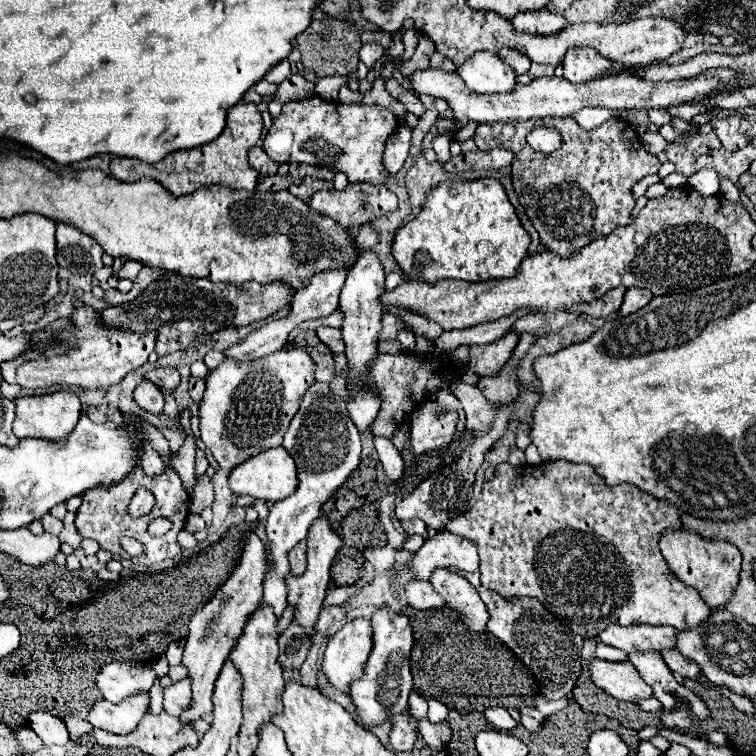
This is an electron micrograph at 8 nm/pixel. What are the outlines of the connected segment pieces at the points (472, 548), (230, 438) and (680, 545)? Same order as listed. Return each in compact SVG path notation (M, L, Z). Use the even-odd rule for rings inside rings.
M448 529L440 531L434 537L428 537L424 541L424 545L418 549L414 559L410 561L414 575L420 579L426 579L426 565L434 557L440 561L440 565L436 565L436 567L452 567L458 571L476 571L478 569L476 543L472 539L454 535Z
M284 347L254 361L224 359L206 377L206 391L198 407L200 439L222 469L234 469L248 457L282 445L288 423L312 381L314 361L298 347Z
M678 529L678 531L666 531L662 535L660 551L662 551L668 567L672 569L672 573L684 585L696 589L710 609L718 609L732 599L734 589L738 585L740 569L742 569L740 567L742 557L734 545L730 545L726 541L706 541L696 533Z

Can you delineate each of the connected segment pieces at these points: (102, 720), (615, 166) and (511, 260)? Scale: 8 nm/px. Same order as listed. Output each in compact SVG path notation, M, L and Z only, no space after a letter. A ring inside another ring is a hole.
M148 693L132 695L122 703L110 703L106 699L100 699L88 713L88 721L98 729L126 735L138 725L146 709L148 709Z
M528 119L528 123L480 123L474 133L474 143L478 149L508 149L514 153L512 161L512 183L514 191L520 197L534 229L540 233L542 245L568 259L574 257L584 245L592 243L594 239L610 235L618 227L626 227L632 223L632 209L636 205L636 197L632 195L634 183L638 183L644 175L658 173L660 161L656 155L648 153L642 143L640 135L634 125L608 119L600 127L586 131L574 119ZM534 127L554 127L562 135L562 147L554 153L538 153L526 143L526 135Z
M496 179L446 181L438 185L434 191L430 191L422 211L394 233L392 255L400 265L400 269L410 279L434 285L440 279L488 281L488 279L514 277L520 271L520 263L528 253L528 245L530 245L530 235L522 227L516 209L512 207L500 181Z

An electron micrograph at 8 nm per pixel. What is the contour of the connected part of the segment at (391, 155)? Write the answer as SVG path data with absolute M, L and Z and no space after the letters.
M398 125L394 133L388 137L384 149L384 165L386 171L390 171L392 175L404 165L410 151L410 139L412 139L412 129L406 125Z

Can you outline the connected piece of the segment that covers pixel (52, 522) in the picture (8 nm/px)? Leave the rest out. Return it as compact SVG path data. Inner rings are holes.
M46 513L40 521L42 521L42 525L44 525L44 531L46 531L46 533L56 535L56 533L60 533L60 531L62 531L62 521L60 521L60 519L56 519L56 517L52 517L50 513Z

